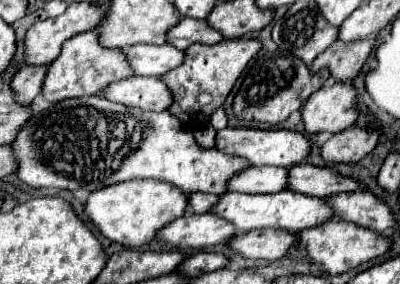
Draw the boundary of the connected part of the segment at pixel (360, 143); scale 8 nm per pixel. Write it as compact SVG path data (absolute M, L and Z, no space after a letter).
M347 128L339 134L333 134L323 146L321 146L321 158L329 164L355 164L373 148L377 146L377 140L381 136L381 130L363 130L363 128Z

